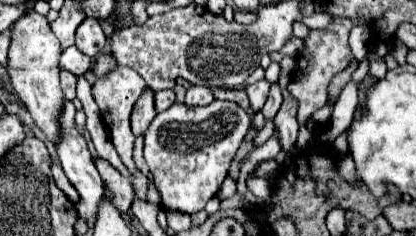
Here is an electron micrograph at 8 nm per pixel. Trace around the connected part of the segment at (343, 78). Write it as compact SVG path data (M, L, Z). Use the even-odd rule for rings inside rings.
M353 61L345 71L341 71L341 73L337 73L337 77L335 79L331 79L331 83L329 83L329 101L327 103L335 103L337 101L337 97L339 97L339 93L341 93L341 89L351 81L351 75L353 75L353 71L357 69L357 61Z

